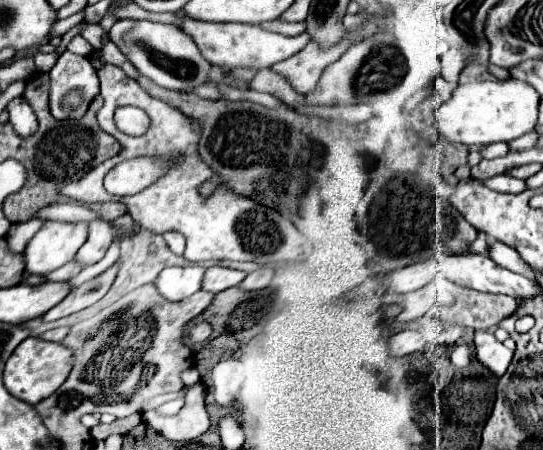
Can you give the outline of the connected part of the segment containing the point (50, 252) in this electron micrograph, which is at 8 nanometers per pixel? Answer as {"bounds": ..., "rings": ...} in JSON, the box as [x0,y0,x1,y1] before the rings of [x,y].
{"bounds":[24,220,88,274],"rings":[[[48,220],[24,250],[28,274],[50,274],[74,260],[80,246],[86,242],[88,224],[66,224]]]}

